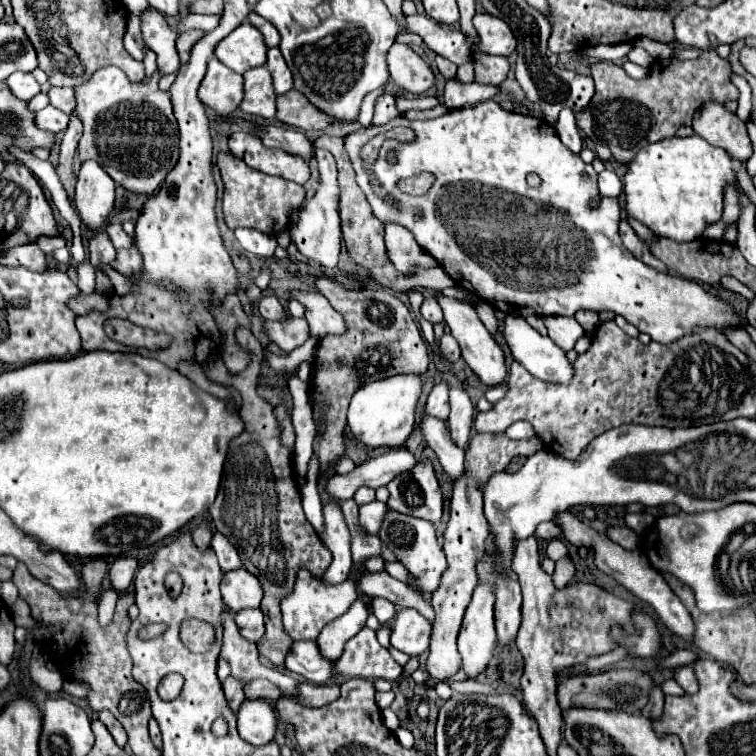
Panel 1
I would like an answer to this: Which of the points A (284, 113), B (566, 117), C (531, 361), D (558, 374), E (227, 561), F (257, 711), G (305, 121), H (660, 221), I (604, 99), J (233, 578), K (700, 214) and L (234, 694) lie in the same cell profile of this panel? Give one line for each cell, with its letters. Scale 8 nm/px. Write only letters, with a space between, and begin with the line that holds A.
A G
B
C D
E
F
H K
I
J
L

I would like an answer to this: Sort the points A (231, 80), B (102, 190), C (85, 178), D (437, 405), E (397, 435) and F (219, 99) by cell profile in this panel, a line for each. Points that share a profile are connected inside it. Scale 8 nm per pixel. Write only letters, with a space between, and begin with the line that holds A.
A F
B C
D
E

